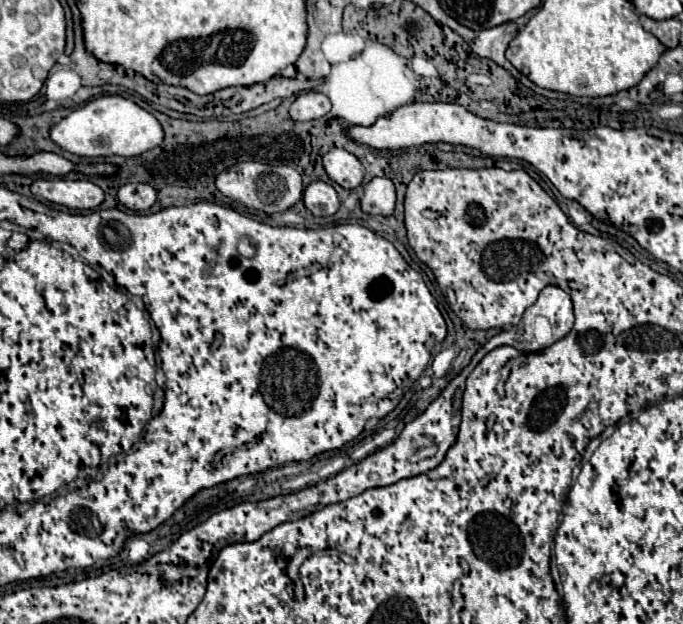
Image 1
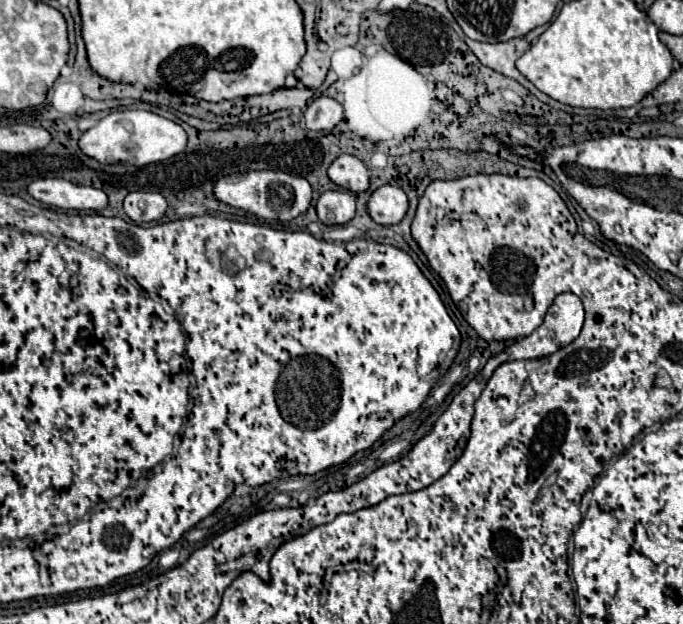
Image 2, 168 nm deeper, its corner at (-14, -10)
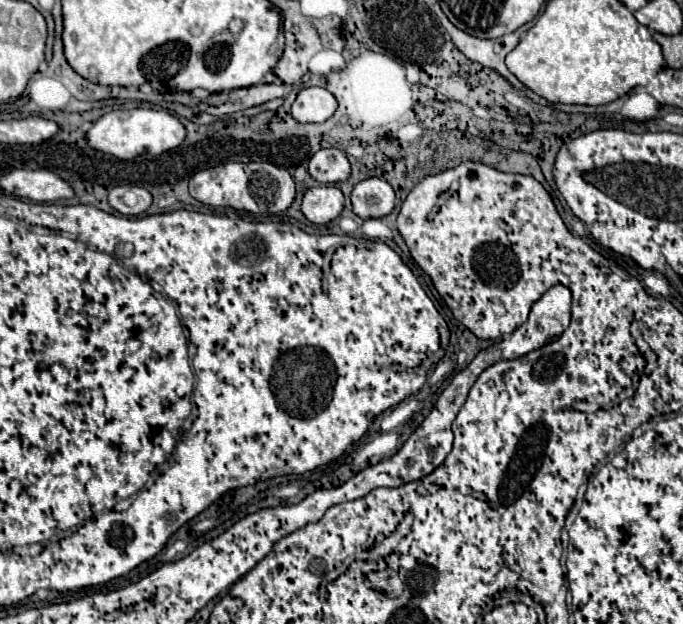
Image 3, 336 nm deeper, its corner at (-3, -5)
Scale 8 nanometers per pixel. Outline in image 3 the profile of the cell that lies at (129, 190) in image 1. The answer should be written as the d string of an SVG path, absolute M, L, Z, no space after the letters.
M118 185L110 191L108 203L122 215L140 215L150 207L152 195L136 185Z

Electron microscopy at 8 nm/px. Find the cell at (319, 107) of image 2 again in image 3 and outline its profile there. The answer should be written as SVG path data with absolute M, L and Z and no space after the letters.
M304 87L292 103L292 117L300 123L322 123L334 115L336 107L338 101L328 89Z

